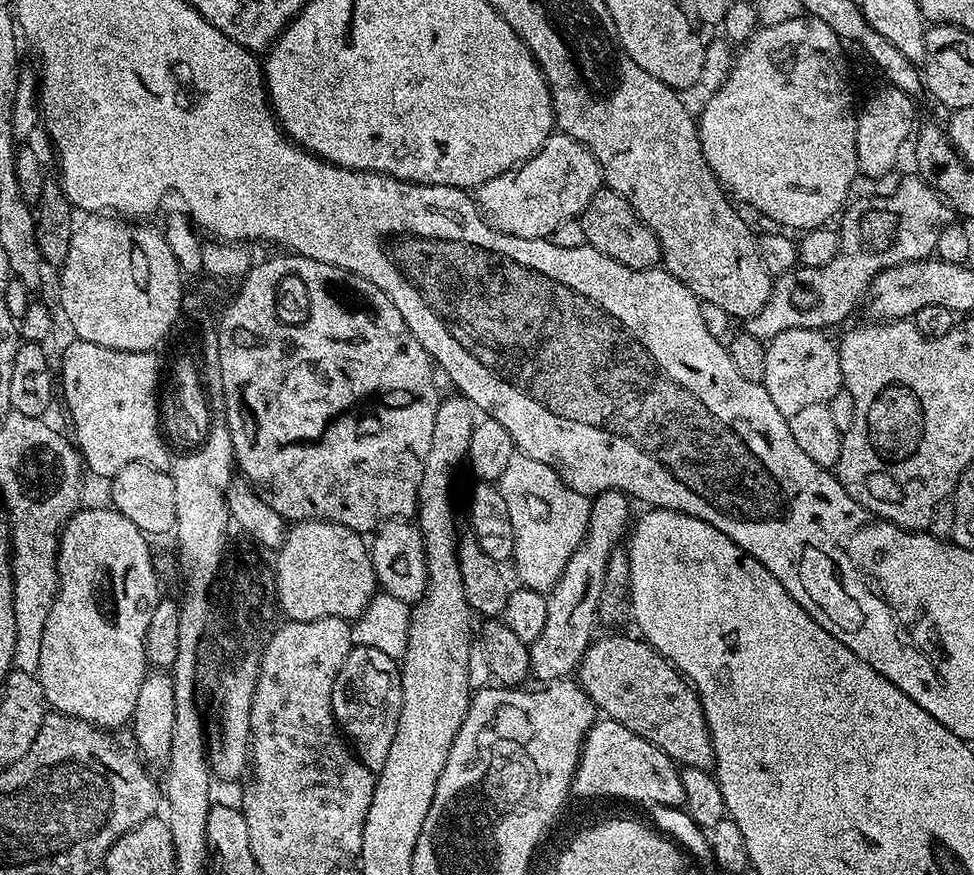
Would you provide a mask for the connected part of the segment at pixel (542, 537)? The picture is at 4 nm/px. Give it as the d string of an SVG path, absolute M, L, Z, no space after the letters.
M516 454L506 466L498 487L514 526L516 545L511 563L516 564L517 581L525 588L547 593L587 534L592 500L569 488L553 468L523 454Z

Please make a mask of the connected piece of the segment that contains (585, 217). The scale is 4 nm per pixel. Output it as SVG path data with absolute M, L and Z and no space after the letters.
M601 187L600 191L594 194L594 198L590 198L578 219L585 234L585 245L598 250L603 256L614 258L614 262L631 268L650 269L655 269L661 263L658 238L652 233L650 226L642 222L630 202L626 202L626 198L622 198L611 188Z

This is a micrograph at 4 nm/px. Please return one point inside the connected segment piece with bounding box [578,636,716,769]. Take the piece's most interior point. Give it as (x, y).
(630, 682)

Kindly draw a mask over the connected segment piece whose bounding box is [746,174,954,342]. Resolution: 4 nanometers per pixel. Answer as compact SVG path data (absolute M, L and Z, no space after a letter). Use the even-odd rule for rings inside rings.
M910 174L902 175L902 186L898 186L898 190L894 190L892 196L869 195L867 199L856 201L853 199L846 208L848 216L839 217L839 220L841 219L840 224L838 223L840 248L834 254L834 258L826 262L826 266L821 268L797 266L791 272L775 277L766 306L762 306L758 314L747 317L746 330L751 336L767 342L786 330L795 328L828 330L831 324L842 323L855 310L856 303L859 300L861 303L869 284L879 272L911 260L929 259L935 253L938 234L954 220L949 201L939 195L929 181L927 184L926 181Z

